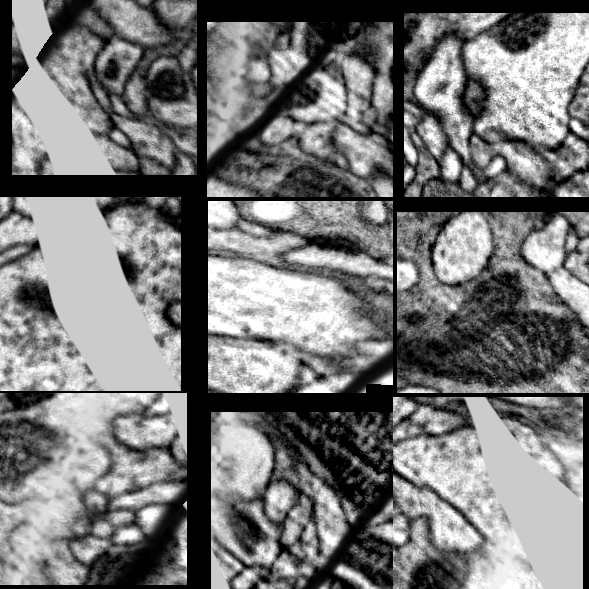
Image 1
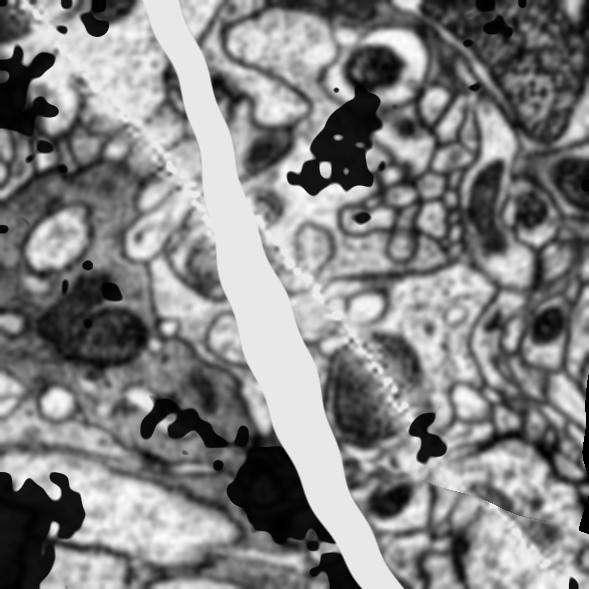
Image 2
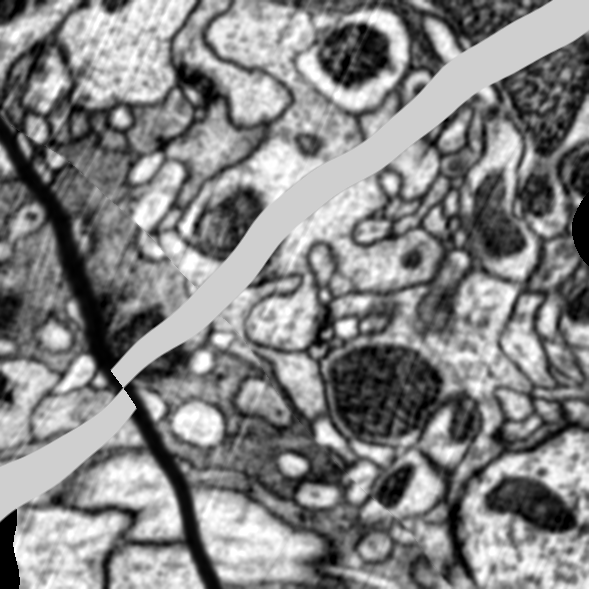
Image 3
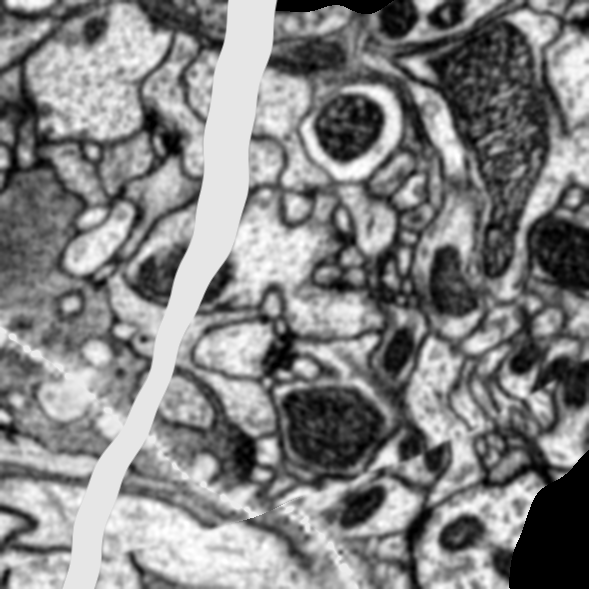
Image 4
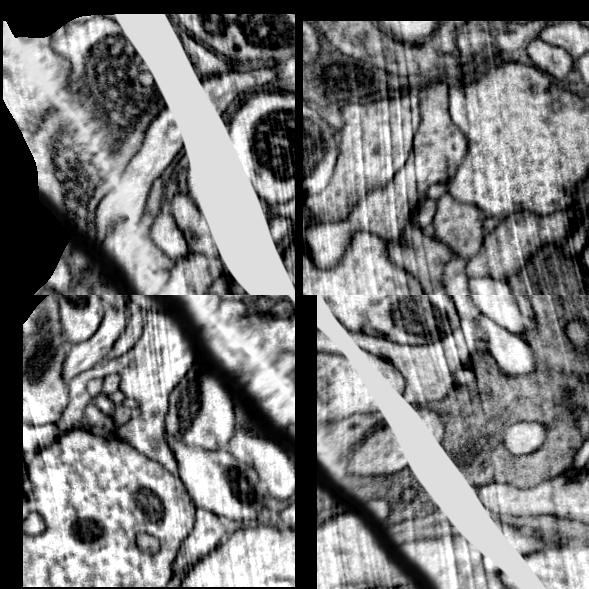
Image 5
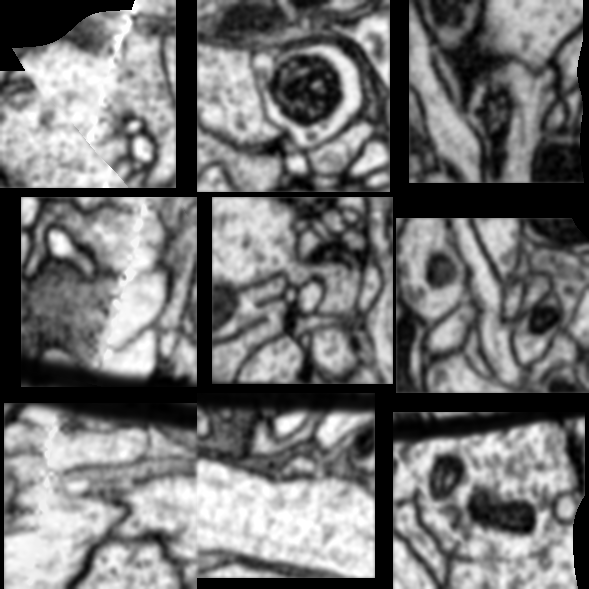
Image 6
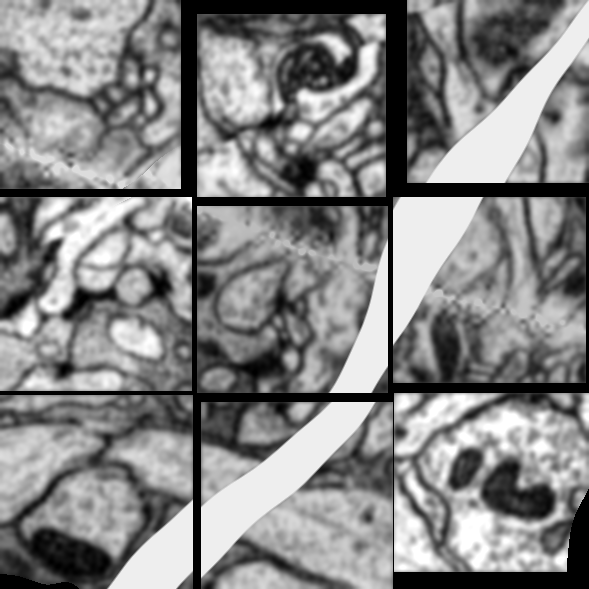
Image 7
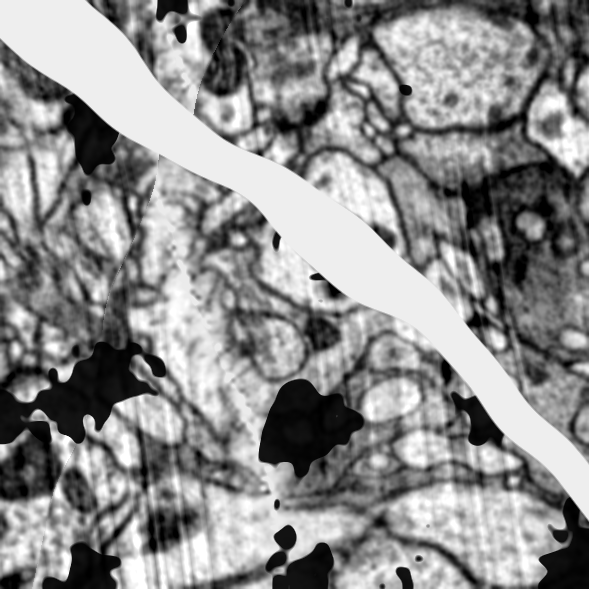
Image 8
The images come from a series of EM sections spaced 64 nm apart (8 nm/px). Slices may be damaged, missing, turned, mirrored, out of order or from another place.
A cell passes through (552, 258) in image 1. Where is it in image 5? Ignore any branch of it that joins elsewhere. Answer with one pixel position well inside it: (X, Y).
(503, 303)

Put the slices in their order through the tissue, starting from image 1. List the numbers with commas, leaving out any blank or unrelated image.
1, 2, 3, 4, 5, 6, 7, 8

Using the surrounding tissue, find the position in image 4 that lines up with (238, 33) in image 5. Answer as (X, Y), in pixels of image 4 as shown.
(414, 29)

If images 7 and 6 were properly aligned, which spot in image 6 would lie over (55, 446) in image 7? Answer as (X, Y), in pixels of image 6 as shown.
(87, 516)

